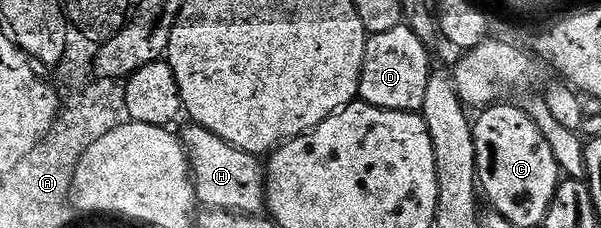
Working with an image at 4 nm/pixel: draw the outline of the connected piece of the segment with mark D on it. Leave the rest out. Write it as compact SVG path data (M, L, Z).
M403 24L394 26L389 32L370 35L366 40L368 41L367 47L364 45L361 50L358 97L366 105L376 106L378 110L414 111L414 106L416 109L417 104L422 103L423 97L426 96L427 81L433 71L431 58L427 55L428 43L422 42L410 28Z

